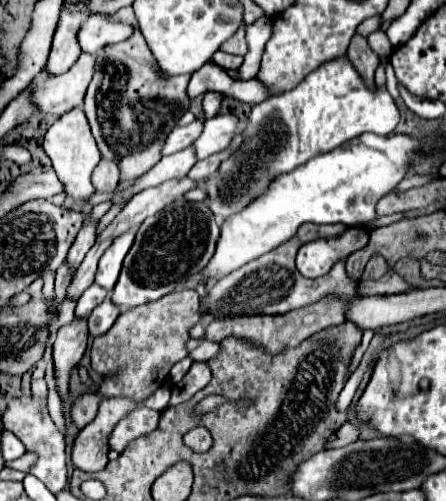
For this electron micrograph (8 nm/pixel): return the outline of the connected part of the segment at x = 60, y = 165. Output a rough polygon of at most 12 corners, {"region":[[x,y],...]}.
{"region":[[83,110],[63,114],[43,148],[65,208],[89,212],[101,160]]}

